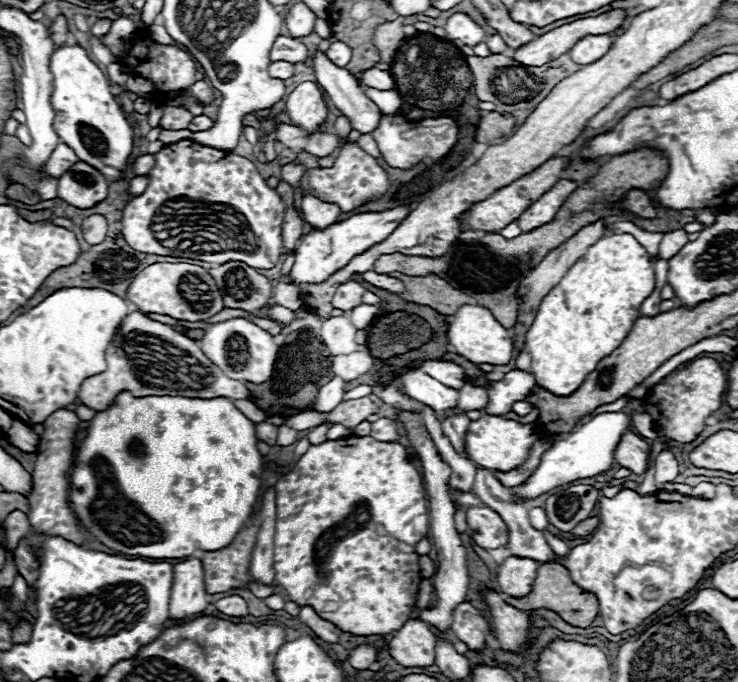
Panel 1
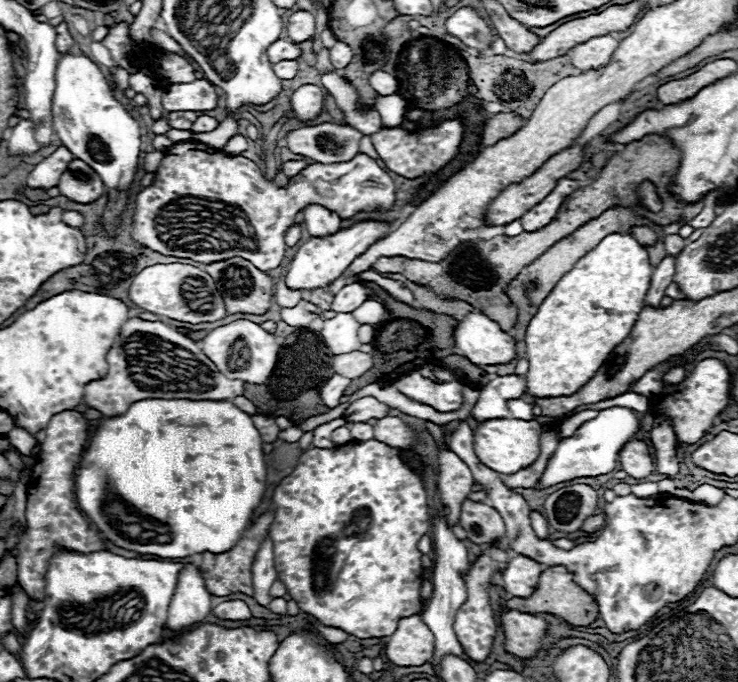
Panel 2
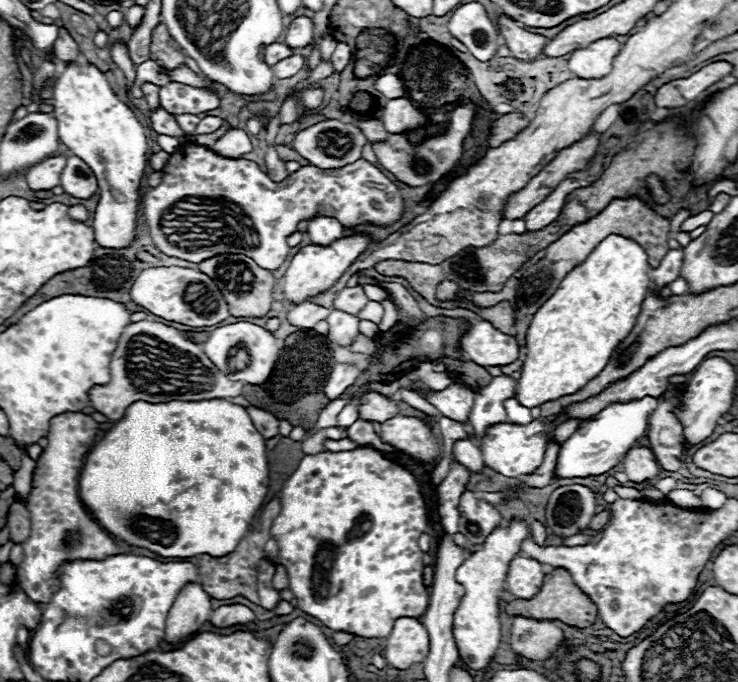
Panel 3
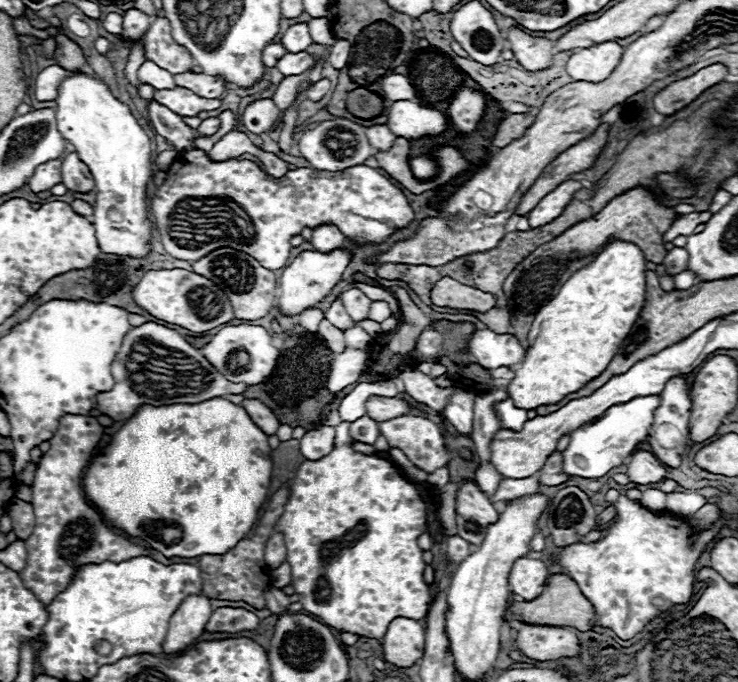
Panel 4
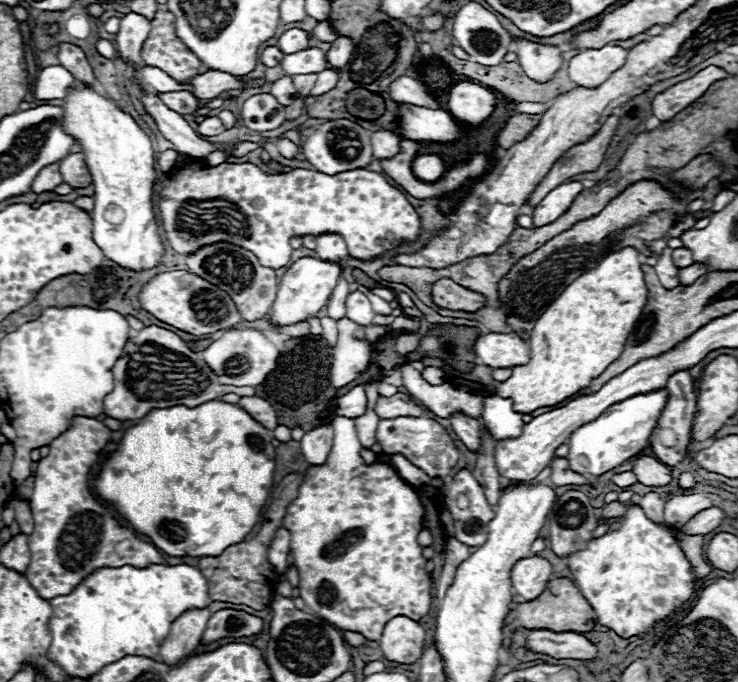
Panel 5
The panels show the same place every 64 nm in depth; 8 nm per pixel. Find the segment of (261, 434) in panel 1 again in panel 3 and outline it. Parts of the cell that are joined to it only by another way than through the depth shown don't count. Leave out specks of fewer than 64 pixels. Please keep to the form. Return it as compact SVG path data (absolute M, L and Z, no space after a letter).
M248 406L246 408L250 412L250 418L254 420L254 426L258 428L258 432L262 432L262 436L268 440L268 438L274 438L278 436L278 418L262 408L256 408L256 406Z

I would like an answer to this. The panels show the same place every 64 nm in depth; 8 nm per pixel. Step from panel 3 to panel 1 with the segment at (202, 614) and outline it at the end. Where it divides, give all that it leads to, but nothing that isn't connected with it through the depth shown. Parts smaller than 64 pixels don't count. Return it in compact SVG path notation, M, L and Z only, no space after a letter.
M190 558L174 566L174 584L170 596L170 618L174 622L186 622L206 612L208 592L204 588L202 562Z

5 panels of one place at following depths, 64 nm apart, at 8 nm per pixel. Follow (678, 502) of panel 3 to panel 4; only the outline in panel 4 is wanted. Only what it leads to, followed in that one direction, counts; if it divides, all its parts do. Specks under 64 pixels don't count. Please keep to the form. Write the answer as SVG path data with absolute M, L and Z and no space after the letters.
M672 492L668 494L668 500L666 500L666 512L682 520L688 520L704 504L708 504L706 498L696 492Z

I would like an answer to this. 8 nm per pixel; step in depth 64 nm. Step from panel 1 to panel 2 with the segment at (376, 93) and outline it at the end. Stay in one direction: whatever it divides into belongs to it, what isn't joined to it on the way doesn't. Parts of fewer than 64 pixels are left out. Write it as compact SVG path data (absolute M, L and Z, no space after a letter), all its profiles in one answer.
M398 94L394 96L378 96L376 110L382 116L382 124L388 128L396 128L404 122L404 114L408 112L406 100Z

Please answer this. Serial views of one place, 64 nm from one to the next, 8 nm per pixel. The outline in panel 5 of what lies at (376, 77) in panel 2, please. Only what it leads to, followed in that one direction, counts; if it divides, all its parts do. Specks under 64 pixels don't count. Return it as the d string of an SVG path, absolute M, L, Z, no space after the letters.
M402 76L390 84L390 96L396 102L404 104L414 104L422 108L442 108L440 102L430 94L430 90L422 82L408 76Z

